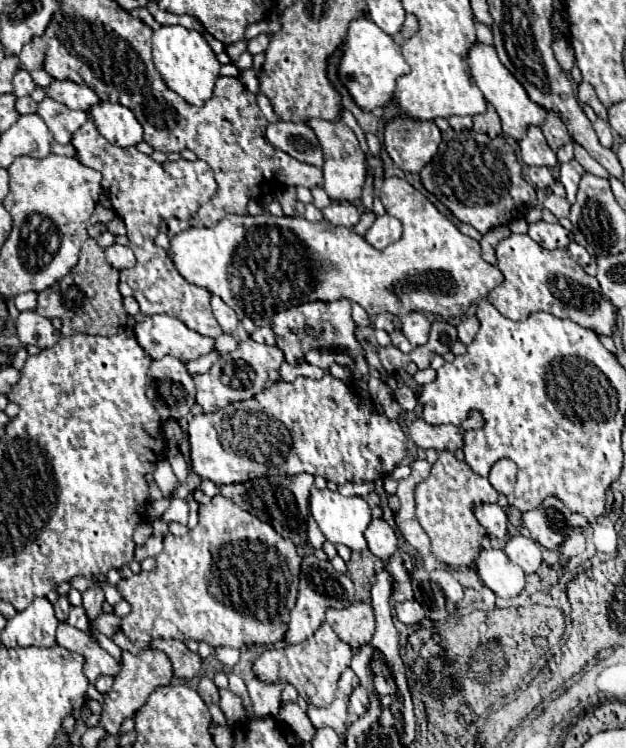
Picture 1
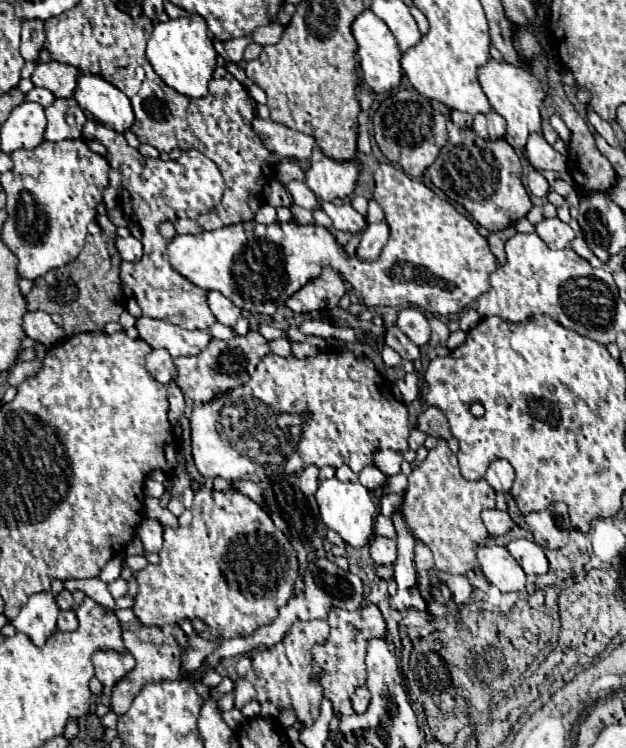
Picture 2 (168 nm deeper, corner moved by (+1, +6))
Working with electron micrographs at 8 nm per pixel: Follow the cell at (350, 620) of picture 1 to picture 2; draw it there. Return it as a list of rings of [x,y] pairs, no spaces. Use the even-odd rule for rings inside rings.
[[[366,605],[356,611],[332,609],[326,621],[330,625],[330,635],[324,643],[312,647],[312,663],[322,669],[318,683],[324,689],[324,697],[332,701],[334,713],[340,715],[340,703],[350,699],[354,695],[354,689],[366,683],[366,665],[364,665],[366,645],[370,639],[386,635],[386,623],[376,605]]]

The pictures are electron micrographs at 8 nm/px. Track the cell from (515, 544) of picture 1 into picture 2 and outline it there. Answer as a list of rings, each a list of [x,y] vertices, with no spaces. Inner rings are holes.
[[[516,539],[508,545],[510,555],[520,563],[526,575],[544,575],[548,571],[548,559],[544,549],[528,539]]]

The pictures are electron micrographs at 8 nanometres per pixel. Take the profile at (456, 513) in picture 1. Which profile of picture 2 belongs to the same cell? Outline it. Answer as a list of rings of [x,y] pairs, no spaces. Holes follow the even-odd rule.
[[[440,439],[438,447],[430,449],[428,457],[408,475],[402,515],[412,535],[434,553],[438,571],[464,575],[466,571],[478,567],[476,549],[488,543],[488,531],[480,519],[480,513],[496,507],[494,497],[496,493],[484,479],[466,481],[460,475],[456,455],[450,451],[448,441]]]

